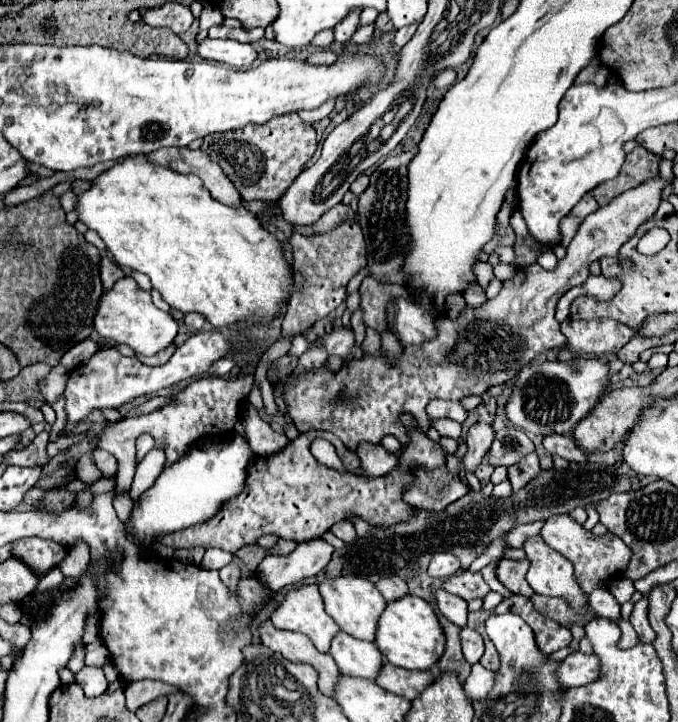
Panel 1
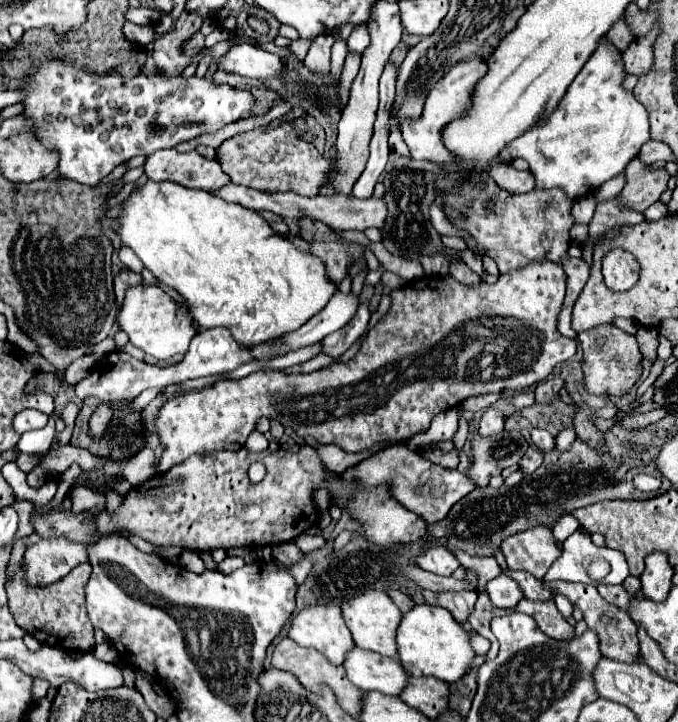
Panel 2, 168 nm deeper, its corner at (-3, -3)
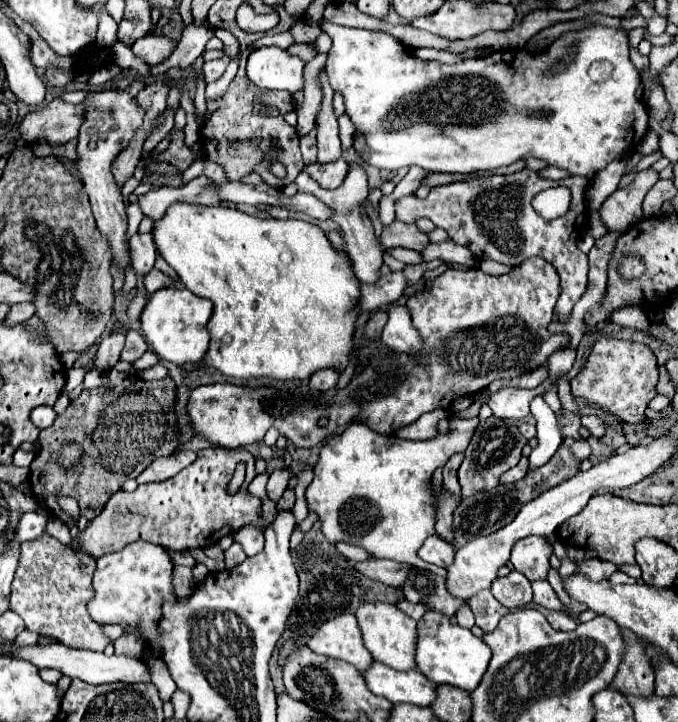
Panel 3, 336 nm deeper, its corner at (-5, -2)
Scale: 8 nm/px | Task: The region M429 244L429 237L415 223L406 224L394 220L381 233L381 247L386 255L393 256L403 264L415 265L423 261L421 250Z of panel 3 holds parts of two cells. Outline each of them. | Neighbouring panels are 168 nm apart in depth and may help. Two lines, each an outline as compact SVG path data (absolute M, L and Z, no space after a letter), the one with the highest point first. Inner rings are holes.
M394 220L387 228L383 228L381 233L381 247L384 252L394 247L402 247L417 250L425 250L429 244L429 237L426 233L421 232L415 223L406 224Z
M394 247L385 252L385 254L390 254L390 256L393 256L396 260L403 262L403 264L407 264L407 266L420 264L423 261L421 252L417 252L417 250L409 248Z

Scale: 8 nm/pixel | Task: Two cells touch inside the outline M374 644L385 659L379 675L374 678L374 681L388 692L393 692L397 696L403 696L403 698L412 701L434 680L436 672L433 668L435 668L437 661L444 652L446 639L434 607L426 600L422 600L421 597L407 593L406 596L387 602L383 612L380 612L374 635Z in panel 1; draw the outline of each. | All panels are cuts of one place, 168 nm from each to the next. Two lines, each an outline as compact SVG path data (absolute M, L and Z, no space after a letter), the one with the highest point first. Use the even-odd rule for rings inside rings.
M407 593L406 596L387 602L383 612L380 612L374 644L386 662L398 668L433 670L444 652L446 639L434 607L421 597Z
M384 661L379 675L374 681L381 688L393 692L397 696L403 696L407 700L415 700L428 684L434 680L435 670L406 670L398 668Z

